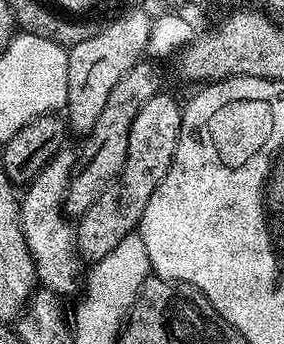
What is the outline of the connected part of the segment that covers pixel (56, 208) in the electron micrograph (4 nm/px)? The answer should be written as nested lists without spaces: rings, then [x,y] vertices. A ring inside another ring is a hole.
[[[62,148],[38,172],[33,182],[23,191],[20,203],[20,223],[24,233],[25,246],[33,260],[37,283],[45,290],[52,290],[58,296],[72,294],[81,289],[80,262],[82,254],[76,242],[76,231],[66,213],[64,197],[67,196],[68,182],[71,181],[78,158],[68,148]]]

